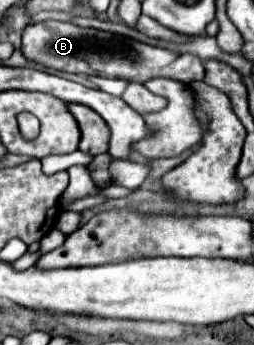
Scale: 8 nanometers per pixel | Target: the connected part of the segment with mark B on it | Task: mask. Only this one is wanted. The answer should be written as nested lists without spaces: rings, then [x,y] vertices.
[[[59,20],[29,24],[23,30],[21,52],[27,60],[33,60],[53,70],[87,74],[87,76],[103,76],[103,78],[119,78],[127,82],[143,84],[155,76],[163,76],[163,78],[177,80],[181,84],[191,84],[203,78],[203,62],[195,54],[177,54],[111,32],[81,28],[71,22],[59,22]]]

